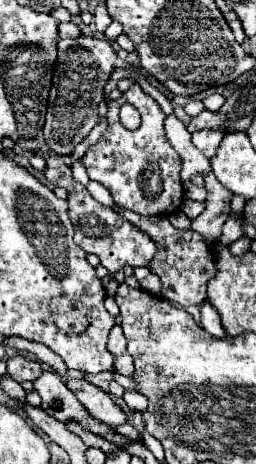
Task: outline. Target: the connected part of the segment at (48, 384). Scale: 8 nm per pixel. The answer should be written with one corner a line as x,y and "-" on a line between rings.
42,372
42,376
34,382
34,388
42,396
42,408
52,414
56,420
66,422
66,420
76,420
80,422
86,430
100,434
102,438
122,446
128,438
122,434
116,434
110,426
98,422
92,418
86,408
76,400
76,396
68,390
68,386
62,382
62,378
56,372

